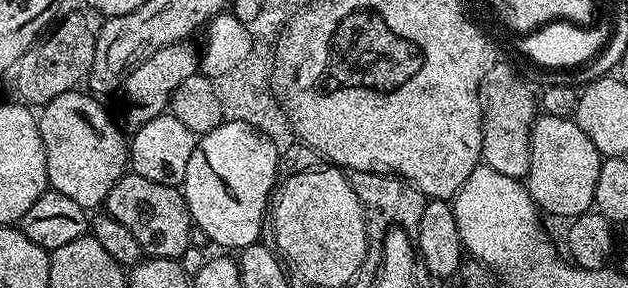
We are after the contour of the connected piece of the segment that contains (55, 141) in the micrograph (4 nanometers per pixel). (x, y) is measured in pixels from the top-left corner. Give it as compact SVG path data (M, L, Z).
M76 90L53 98L53 102L42 105L37 119L45 142L50 191L65 194L77 206L92 210L106 201L109 190L128 171L129 144L111 121L110 114L95 101L98 99L84 92Z

